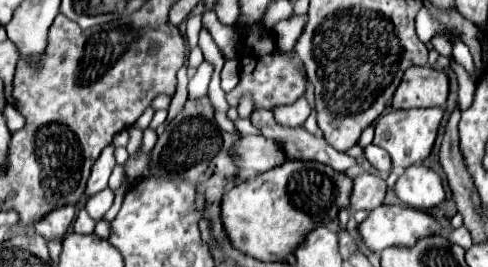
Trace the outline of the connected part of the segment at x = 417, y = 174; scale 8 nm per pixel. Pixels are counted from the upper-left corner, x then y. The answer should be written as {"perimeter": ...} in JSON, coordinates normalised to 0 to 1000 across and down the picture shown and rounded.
{"perimeter":[[[846,614],[814,674],[809,719],[842,779],[883,787],[912,749],[908,674],[875,622]]]}

